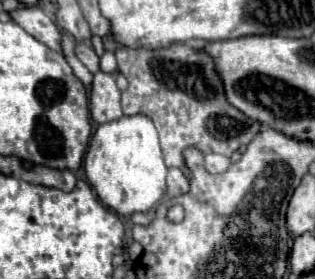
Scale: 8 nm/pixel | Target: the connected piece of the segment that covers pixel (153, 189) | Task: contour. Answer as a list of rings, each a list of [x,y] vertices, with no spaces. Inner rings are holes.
[[[142,114],[122,116],[118,120],[100,124],[92,134],[88,152],[84,156],[84,170],[102,204],[120,216],[148,212],[162,200],[168,190],[168,168],[162,158],[158,132],[154,122]]]

